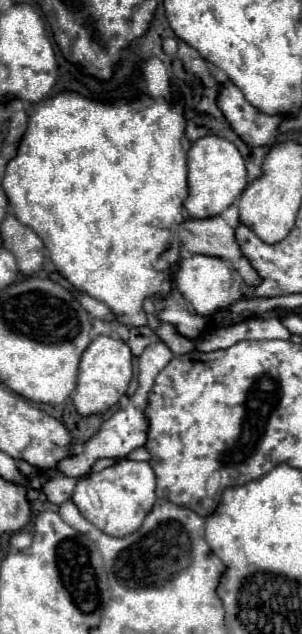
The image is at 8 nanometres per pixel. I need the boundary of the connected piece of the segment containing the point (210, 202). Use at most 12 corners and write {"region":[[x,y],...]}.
{"region":[[209,134],[187,152],[191,218],[219,216],[247,184],[245,160]]}

